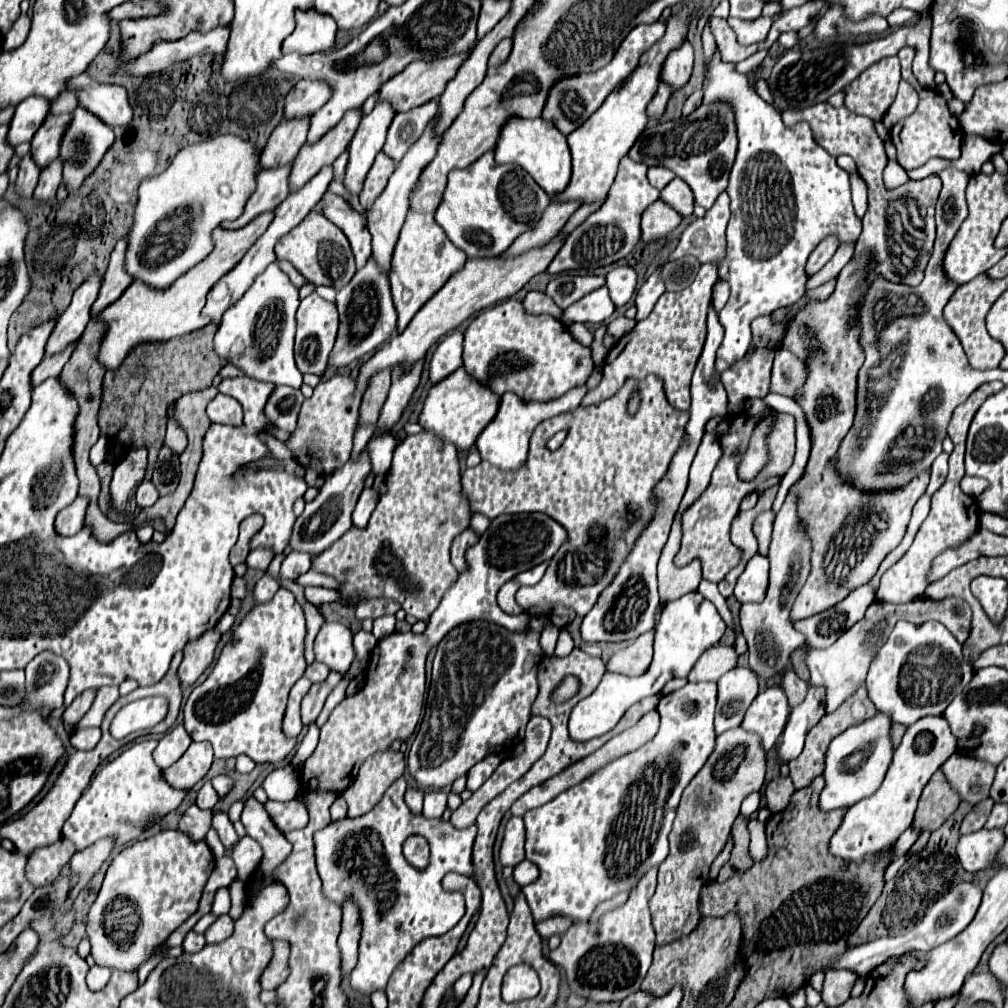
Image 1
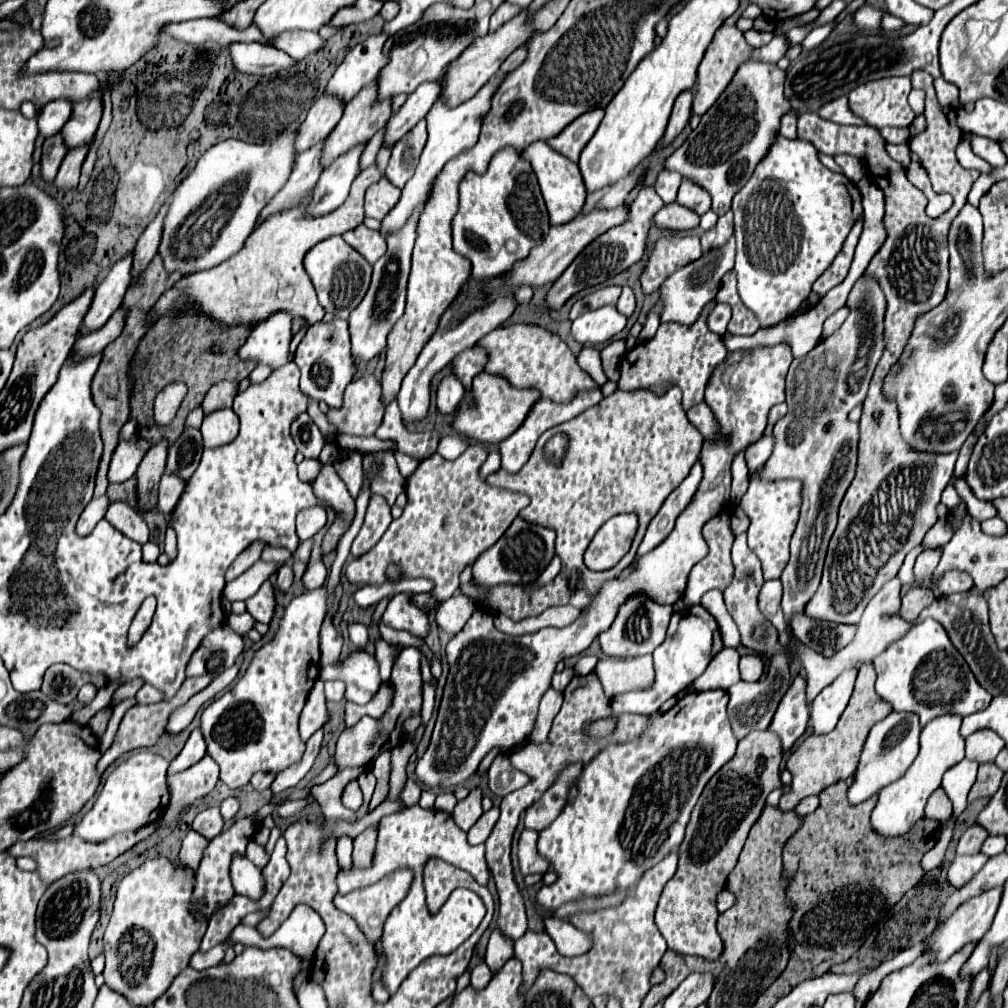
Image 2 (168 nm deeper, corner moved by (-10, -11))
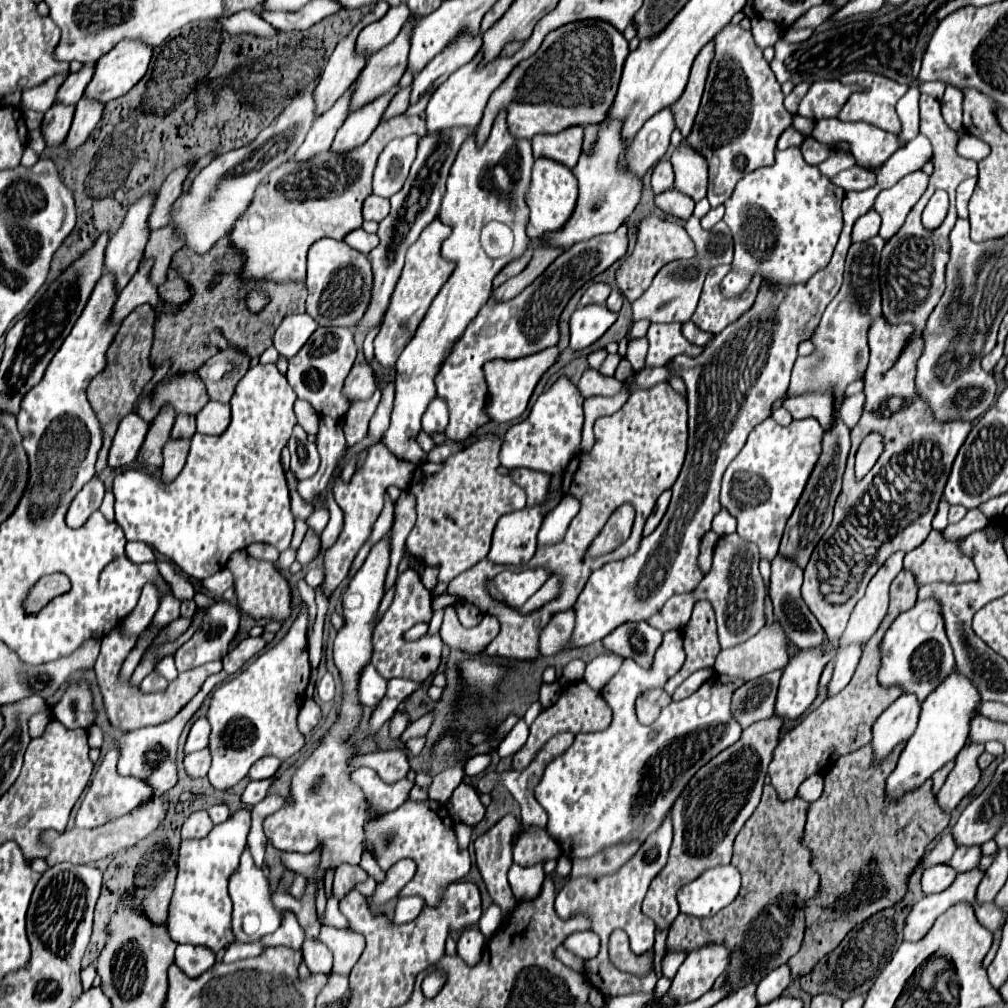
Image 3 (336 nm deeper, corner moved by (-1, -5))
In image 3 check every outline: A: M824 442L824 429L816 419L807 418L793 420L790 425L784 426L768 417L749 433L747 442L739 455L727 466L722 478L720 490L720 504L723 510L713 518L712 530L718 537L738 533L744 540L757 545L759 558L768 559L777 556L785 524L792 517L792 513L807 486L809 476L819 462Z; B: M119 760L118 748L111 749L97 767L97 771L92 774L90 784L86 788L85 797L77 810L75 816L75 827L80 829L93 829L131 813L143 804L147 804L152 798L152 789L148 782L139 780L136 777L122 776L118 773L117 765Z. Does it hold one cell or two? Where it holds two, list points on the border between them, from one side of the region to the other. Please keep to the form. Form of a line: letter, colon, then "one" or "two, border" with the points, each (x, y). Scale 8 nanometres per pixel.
A: two, border (723, 509), (735, 519), (736, 531)
B: one

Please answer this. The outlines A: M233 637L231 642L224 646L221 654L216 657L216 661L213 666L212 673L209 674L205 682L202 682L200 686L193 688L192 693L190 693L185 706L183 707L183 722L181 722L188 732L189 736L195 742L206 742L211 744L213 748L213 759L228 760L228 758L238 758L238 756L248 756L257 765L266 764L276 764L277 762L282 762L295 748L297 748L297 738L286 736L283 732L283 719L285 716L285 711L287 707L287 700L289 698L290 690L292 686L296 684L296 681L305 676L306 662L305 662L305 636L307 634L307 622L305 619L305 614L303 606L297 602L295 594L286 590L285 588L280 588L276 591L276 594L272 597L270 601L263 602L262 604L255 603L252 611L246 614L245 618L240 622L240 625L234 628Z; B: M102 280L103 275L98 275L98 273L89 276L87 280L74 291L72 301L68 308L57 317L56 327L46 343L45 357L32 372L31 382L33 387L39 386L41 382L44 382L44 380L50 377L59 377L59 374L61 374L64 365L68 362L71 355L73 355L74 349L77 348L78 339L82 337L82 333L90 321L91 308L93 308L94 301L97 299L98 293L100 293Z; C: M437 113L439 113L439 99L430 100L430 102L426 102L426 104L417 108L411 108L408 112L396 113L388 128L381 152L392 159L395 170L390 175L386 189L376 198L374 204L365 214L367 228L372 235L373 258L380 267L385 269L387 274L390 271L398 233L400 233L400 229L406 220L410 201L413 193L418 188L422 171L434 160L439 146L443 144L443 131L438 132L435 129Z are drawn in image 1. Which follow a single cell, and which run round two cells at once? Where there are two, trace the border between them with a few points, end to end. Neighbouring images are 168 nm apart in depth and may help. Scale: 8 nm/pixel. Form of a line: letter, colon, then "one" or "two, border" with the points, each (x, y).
A: one
B: two, border (76, 341), (67, 344), (59, 351), (45, 356)
C: two, border (435, 119), (433, 118), (425, 126), (421, 134), (394, 164)

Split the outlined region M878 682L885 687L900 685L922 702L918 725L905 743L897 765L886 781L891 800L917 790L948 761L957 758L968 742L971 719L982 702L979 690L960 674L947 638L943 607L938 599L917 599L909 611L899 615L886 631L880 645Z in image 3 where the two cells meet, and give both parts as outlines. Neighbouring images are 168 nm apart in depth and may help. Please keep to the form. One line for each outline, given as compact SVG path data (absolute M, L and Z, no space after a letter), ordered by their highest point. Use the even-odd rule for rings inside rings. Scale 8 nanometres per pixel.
M917 599L909 611L899 615L886 631L880 645L878 682L885 687L900 685L905 693L914 693L922 702L956 668L954 653L947 638L943 607L938 599Z
M954 668L950 676L922 701L921 714L913 735L905 743L897 765L886 781L886 793L891 800L917 790L925 780L930 780L948 761L957 758L968 742L971 719L978 714L982 702L979 690Z

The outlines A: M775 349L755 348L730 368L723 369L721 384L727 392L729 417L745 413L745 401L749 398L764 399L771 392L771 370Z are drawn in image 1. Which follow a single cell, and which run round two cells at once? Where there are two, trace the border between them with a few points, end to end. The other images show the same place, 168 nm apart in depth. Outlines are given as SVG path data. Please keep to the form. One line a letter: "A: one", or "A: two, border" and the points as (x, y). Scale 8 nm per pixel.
A: one

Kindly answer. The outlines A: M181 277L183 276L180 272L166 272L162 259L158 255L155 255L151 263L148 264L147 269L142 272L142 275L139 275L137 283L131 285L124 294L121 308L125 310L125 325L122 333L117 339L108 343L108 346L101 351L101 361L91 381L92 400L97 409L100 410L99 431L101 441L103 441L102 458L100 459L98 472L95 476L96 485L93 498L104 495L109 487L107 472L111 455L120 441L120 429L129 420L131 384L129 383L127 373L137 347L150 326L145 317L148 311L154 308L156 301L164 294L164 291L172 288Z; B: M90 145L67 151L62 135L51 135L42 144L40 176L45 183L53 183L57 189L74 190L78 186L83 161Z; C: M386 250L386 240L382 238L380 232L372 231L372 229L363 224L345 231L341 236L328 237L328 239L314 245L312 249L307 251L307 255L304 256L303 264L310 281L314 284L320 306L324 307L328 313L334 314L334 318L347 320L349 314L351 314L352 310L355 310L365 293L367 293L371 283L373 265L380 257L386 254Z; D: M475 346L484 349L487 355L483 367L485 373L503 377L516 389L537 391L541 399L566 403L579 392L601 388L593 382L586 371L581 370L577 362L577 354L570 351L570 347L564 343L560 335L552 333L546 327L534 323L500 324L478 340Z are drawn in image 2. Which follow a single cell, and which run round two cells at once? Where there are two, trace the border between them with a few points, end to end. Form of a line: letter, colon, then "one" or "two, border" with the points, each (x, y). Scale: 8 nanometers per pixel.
A: one
B: two, border (67, 151), (59, 164), (53, 182)
C: two, border (341, 236), (356, 250), (372, 266)
D: one

